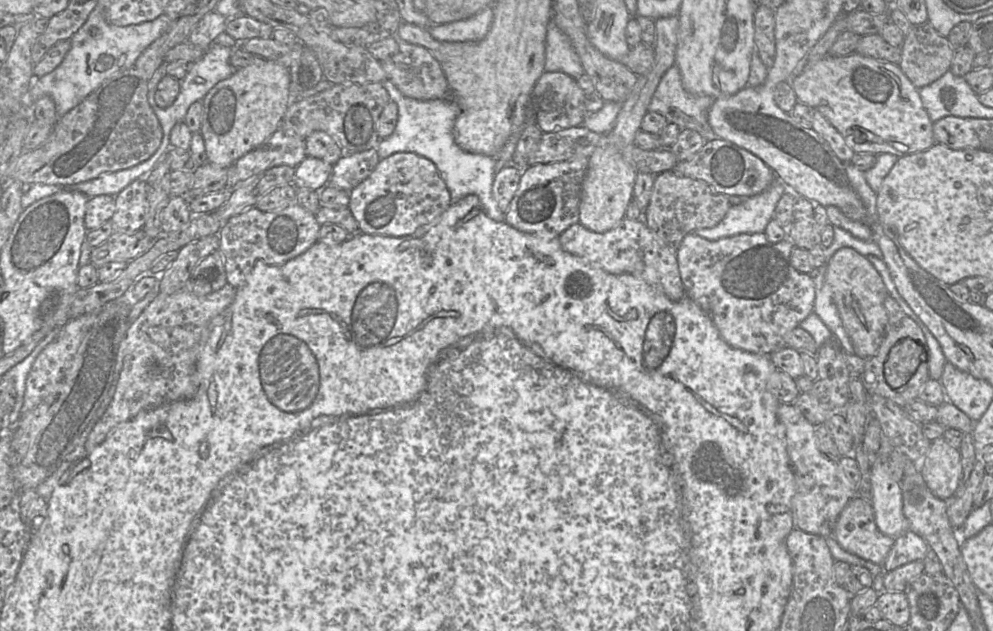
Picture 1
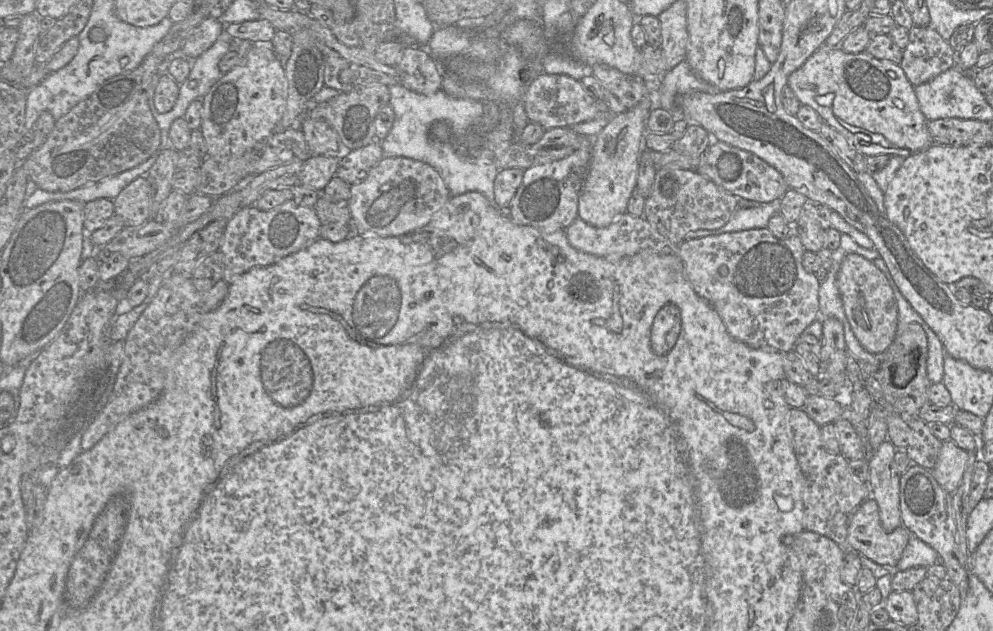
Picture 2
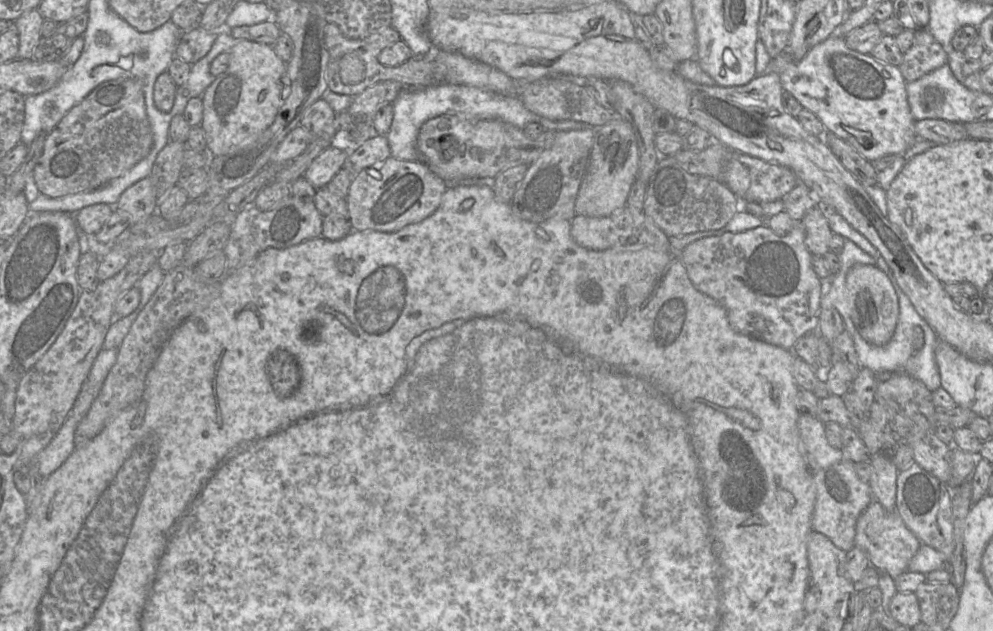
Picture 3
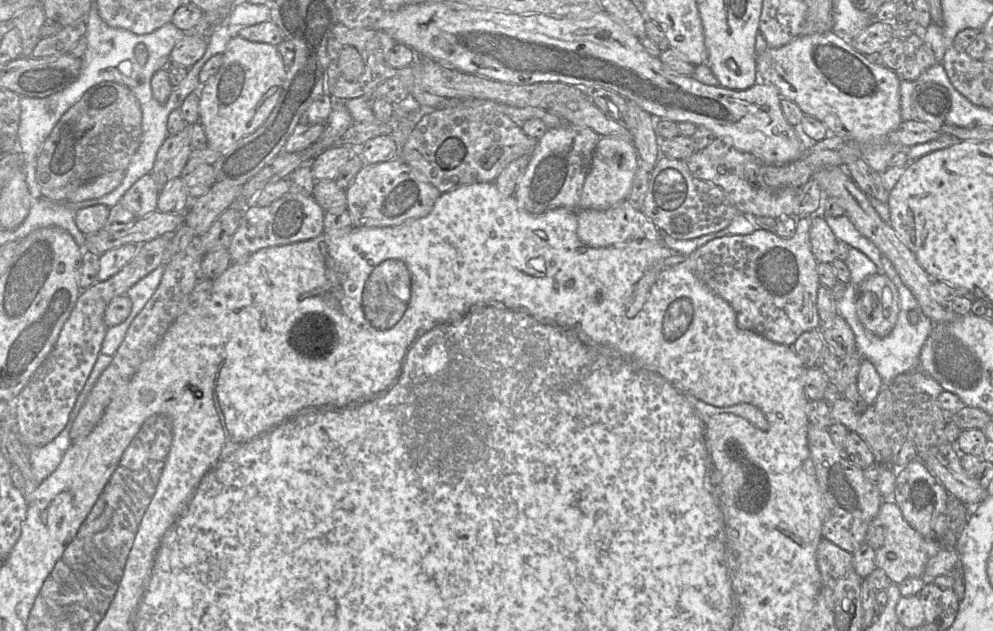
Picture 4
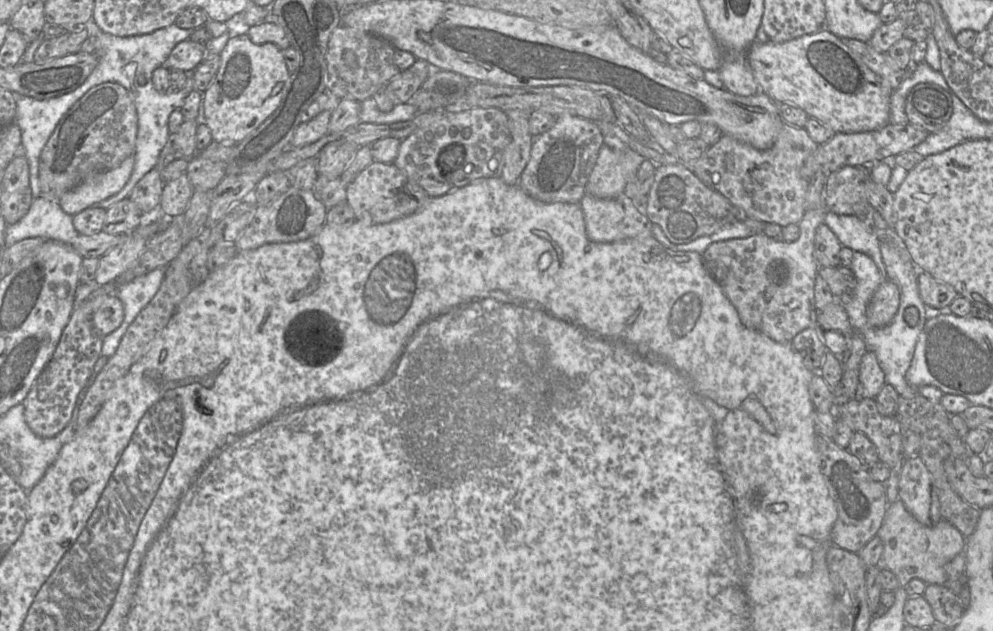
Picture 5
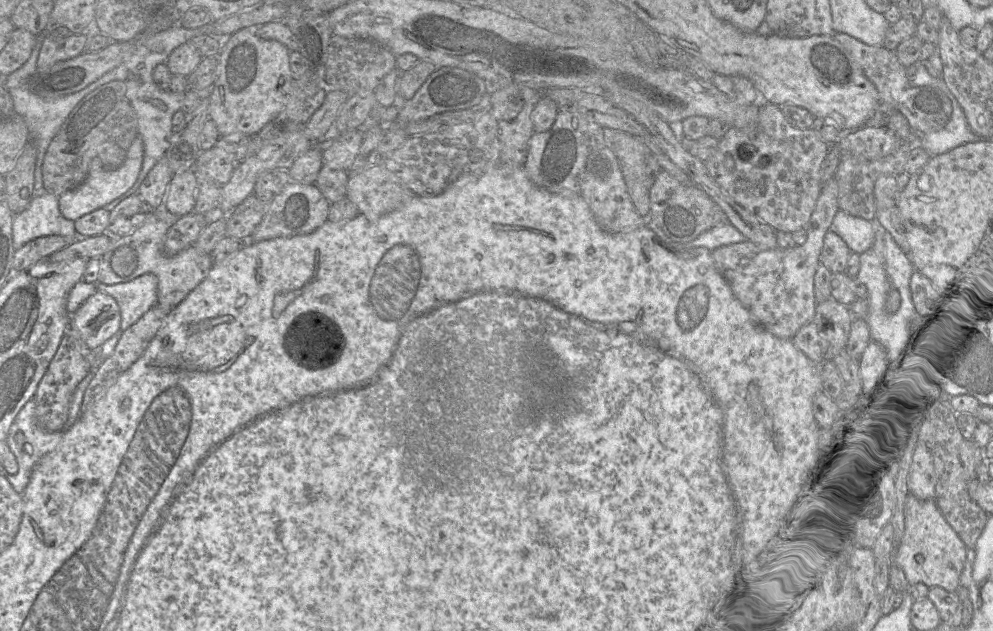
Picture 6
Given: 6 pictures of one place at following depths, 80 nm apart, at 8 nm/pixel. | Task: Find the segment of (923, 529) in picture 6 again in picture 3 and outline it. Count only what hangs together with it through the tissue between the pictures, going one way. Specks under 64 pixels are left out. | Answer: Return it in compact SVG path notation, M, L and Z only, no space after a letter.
M873 501L861 514L856 524L855 547L866 552L870 564L879 572L889 574L892 579L908 571L908 565L920 548L921 542L906 526L900 514L894 511L887 511L878 501Z

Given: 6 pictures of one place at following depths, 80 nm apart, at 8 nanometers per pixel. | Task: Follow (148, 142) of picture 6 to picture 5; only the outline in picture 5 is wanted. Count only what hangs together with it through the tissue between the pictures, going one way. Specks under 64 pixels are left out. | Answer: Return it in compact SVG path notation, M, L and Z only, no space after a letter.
M130 62L126 64L123 69L128 80L128 87L126 89L134 101L138 118L138 131L134 150L134 167L130 179L123 189L106 200L94 203L92 205L93 208L103 208L108 210L115 203L128 198L136 183L146 173L156 167L159 155L170 135L168 128L169 116L174 110L181 109L185 98L193 90L193 79L191 74L188 74L188 78L183 88L179 91L160 93L155 89L152 81L150 81L149 84L144 84L143 86L136 83L136 63Z

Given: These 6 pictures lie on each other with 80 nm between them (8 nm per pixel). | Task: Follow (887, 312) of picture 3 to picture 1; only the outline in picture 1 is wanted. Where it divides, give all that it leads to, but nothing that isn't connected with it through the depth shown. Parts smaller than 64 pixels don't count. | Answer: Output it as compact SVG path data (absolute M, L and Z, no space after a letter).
M850 247L837 250L826 265L826 283L831 289L832 298L852 342L855 355L864 359L874 356L882 342L888 322L884 306L888 292L881 275L866 256Z

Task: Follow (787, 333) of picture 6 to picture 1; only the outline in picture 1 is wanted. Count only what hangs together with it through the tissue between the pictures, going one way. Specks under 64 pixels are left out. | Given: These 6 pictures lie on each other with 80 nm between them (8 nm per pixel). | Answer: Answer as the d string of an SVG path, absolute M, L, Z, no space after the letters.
M690 232L676 256L686 296L710 315L723 340L749 353L769 355L787 347L786 334L814 312L815 283L792 266L793 248L791 240L772 243L764 232L713 241Z

